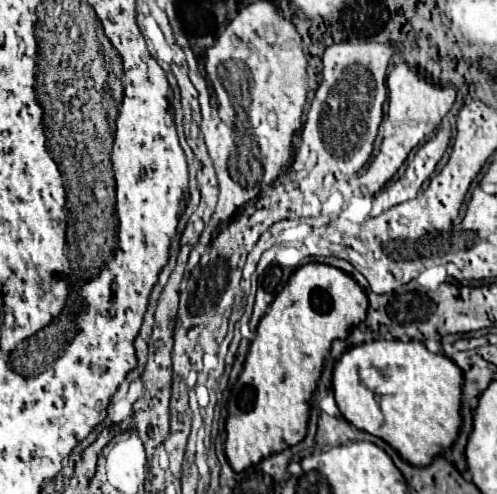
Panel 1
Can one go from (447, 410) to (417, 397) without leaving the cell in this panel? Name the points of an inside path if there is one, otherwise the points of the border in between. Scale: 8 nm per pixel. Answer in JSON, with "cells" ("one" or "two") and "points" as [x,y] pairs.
{"cells":"one","points":[[431,401]]}

